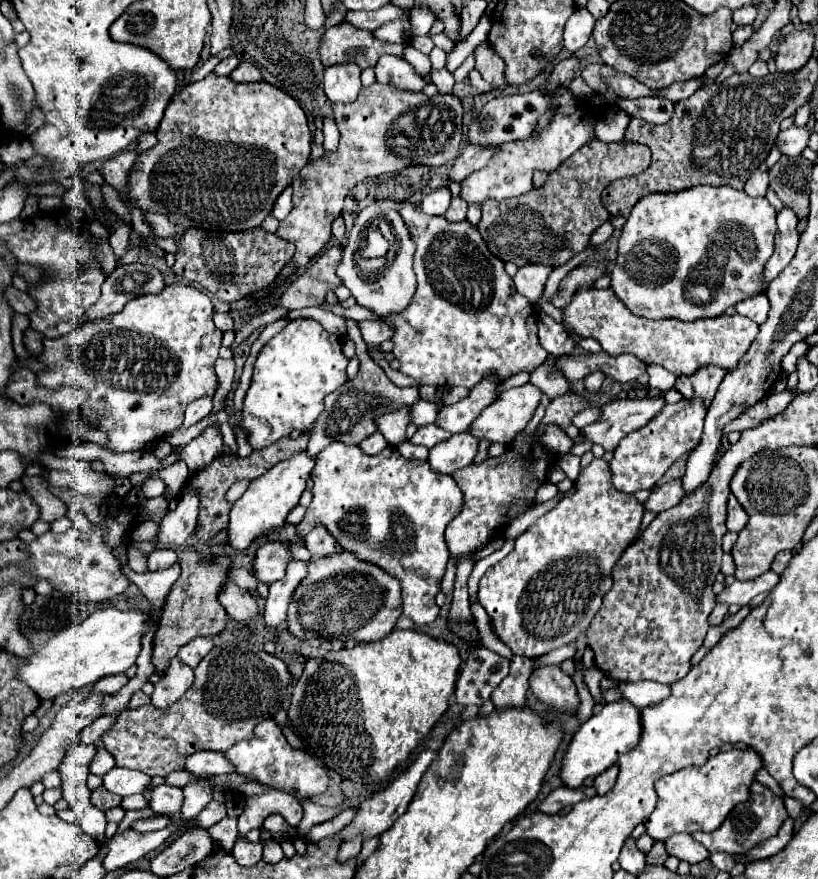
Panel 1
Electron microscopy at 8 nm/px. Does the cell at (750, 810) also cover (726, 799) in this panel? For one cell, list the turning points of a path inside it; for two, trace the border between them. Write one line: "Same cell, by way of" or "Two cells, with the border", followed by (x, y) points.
Two cells, with the border (692, 835), (696, 832), (710, 833), (720, 828), (728, 814), (738, 804), (748, 800), (751, 787), (757, 782)

